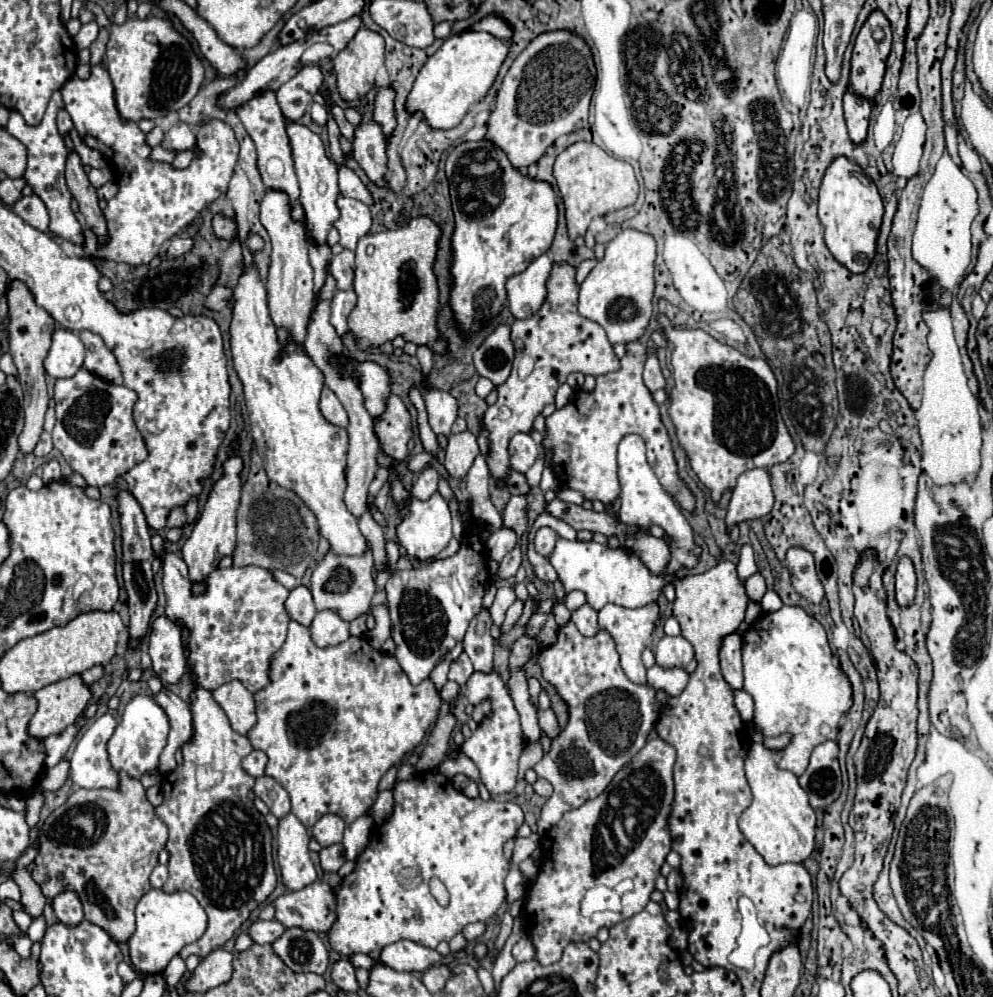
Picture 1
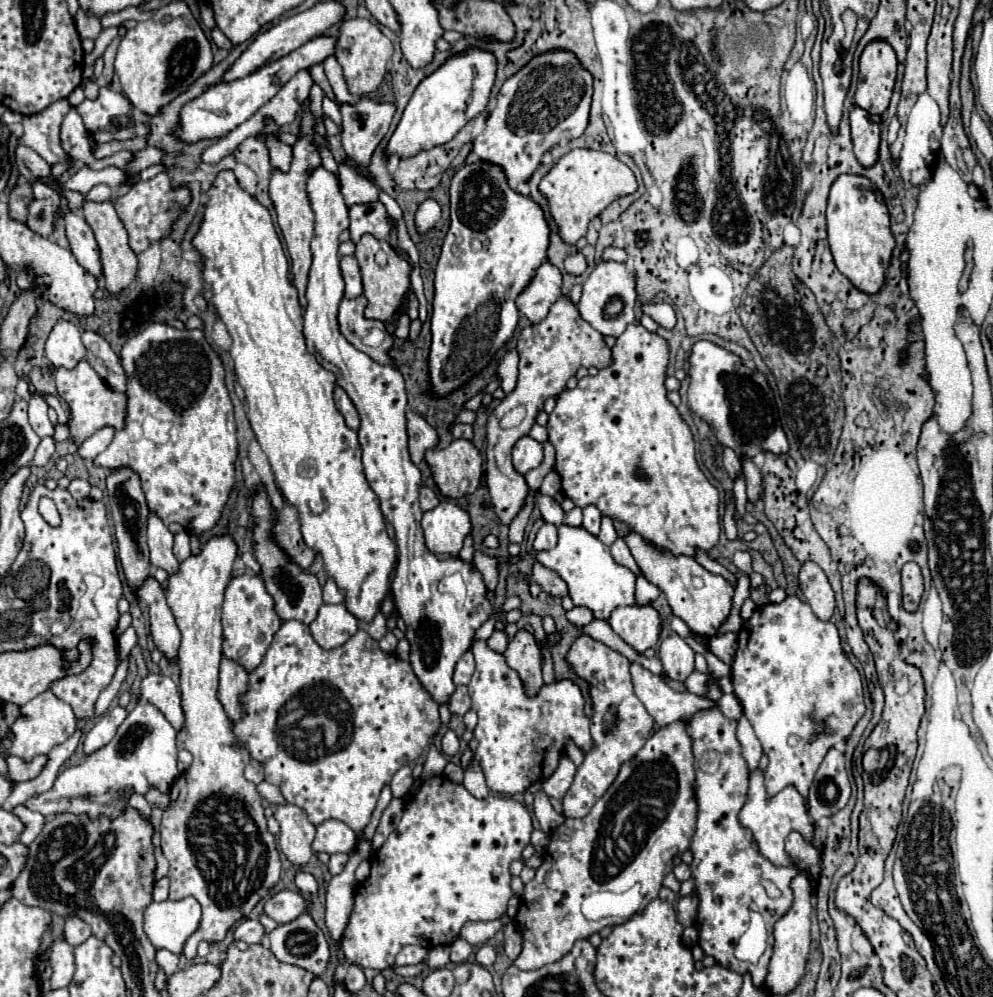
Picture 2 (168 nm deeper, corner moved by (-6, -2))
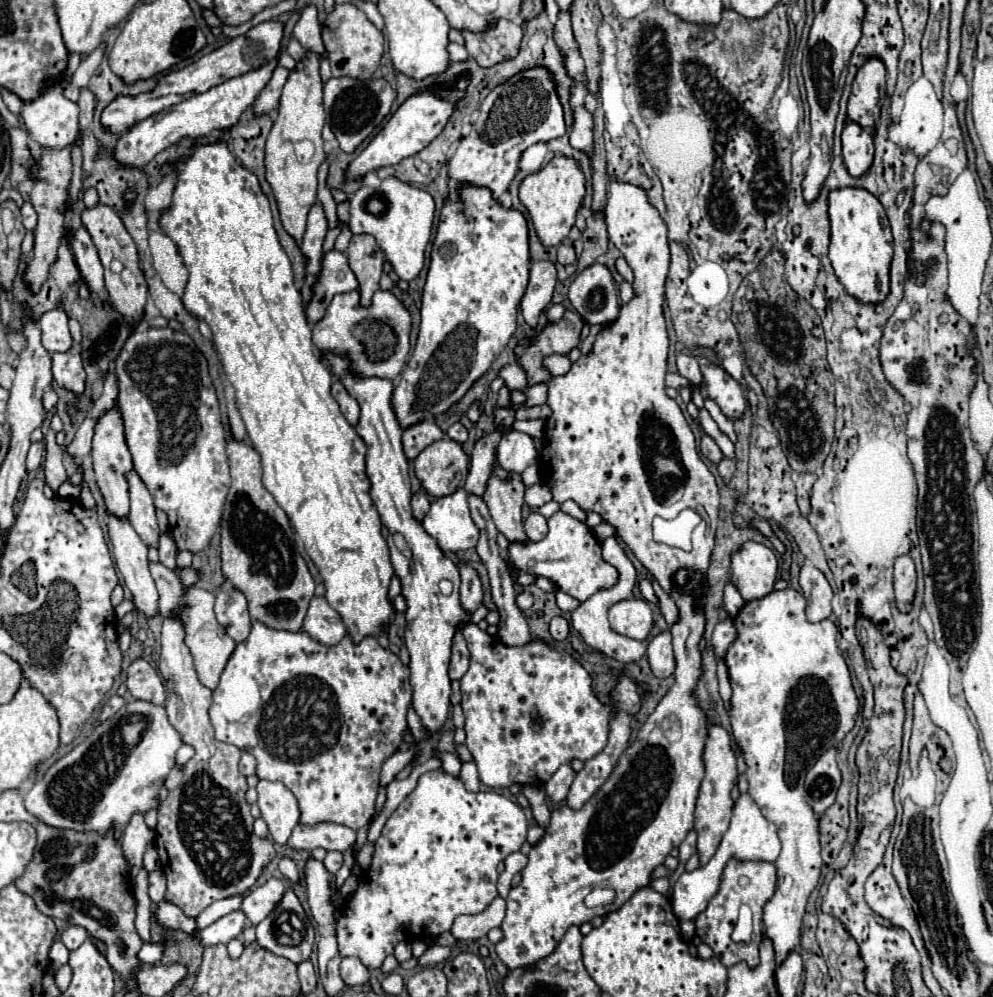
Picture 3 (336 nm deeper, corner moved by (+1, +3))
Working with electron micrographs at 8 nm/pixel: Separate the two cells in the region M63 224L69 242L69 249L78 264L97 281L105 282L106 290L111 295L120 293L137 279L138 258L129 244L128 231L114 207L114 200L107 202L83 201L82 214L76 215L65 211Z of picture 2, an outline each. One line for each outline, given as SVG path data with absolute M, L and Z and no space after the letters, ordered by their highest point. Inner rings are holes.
M114 200L107 202L83 201L82 217L92 228L94 238L99 246L99 252L102 263L103 281L106 290L111 295L120 293L128 288L137 279L138 258L129 244L128 231L114 207Z
M68 211L63 213L62 222L66 228L69 249L78 264L97 281L103 280L99 246L94 238L92 228L87 224L82 214L76 215Z

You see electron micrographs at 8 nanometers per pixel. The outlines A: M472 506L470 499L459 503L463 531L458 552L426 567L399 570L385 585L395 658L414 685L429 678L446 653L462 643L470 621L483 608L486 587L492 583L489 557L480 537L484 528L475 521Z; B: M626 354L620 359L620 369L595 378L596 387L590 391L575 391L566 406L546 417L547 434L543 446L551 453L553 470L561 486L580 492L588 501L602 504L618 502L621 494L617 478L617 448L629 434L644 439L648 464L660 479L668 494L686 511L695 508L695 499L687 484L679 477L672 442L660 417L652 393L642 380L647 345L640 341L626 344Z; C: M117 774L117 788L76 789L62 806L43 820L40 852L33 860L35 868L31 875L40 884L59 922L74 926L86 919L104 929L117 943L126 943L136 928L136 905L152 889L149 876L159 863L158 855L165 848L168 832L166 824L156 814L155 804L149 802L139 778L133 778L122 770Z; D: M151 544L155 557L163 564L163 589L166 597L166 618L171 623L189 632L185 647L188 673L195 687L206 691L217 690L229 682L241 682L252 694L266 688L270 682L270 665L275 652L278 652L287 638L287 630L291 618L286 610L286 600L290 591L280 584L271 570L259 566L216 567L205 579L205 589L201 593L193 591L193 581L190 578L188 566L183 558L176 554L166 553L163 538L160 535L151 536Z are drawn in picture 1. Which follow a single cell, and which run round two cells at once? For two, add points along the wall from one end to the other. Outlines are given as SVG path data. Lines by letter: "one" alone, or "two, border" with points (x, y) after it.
A: one
B: one
C: two, border (49, 900), (65, 887), (73, 889), (79, 897), (85, 918)
D: one

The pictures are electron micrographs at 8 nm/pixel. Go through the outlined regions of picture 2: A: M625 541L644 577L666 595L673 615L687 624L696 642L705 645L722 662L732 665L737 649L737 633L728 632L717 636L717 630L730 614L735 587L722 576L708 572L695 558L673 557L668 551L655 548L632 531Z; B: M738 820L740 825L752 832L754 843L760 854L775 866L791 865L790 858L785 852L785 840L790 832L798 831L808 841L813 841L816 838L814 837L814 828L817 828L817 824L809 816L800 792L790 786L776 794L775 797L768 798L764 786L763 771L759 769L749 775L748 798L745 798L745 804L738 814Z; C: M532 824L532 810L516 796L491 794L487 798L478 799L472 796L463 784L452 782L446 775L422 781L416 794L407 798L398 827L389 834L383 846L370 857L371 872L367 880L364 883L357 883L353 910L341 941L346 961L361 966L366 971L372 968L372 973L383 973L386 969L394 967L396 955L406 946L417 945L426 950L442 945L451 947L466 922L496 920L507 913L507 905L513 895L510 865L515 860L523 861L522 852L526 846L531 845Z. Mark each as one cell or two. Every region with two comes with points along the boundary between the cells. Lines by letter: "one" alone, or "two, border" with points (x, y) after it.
A: two, border (691, 631), (698, 631), (708, 636), (716, 635)
B: one
C: one

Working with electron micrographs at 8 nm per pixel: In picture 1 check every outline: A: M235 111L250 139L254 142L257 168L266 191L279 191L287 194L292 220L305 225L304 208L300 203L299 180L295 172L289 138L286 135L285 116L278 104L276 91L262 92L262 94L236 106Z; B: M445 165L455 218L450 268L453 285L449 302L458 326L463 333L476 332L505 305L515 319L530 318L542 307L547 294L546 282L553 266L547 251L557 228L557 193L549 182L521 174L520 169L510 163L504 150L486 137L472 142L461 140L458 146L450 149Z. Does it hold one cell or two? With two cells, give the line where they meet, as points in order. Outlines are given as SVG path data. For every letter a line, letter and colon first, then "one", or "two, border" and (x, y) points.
A: one
B: two, border (546, 253), (536, 257), (522, 271), (514, 273), (505, 282), (506, 304)

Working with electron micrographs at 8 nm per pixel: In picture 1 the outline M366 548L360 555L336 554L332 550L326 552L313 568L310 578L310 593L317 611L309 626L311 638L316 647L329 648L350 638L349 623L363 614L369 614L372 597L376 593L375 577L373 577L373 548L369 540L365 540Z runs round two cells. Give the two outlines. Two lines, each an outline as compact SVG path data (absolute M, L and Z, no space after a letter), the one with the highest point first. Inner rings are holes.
M365 540L365 545L366 548L360 555L336 554L330 549L322 561L315 565L309 589L316 611L336 612L346 623L351 623L363 614L369 614L376 588L372 573L374 564L372 544Z
M317 611L309 626L311 638L316 647L329 648L350 638L349 623L346 623L336 612Z

